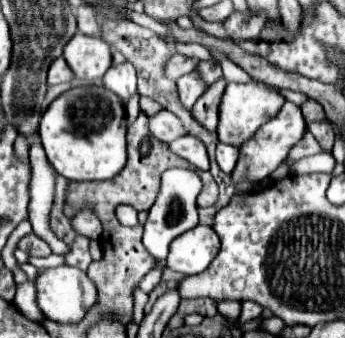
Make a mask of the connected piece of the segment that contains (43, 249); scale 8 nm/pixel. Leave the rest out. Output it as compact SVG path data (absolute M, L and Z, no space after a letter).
M34 232L32 234L26 234L18 242L18 248L24 250L26 254L32 254L32 256L48 256L50 254L50 246L42 238L38 238Z

